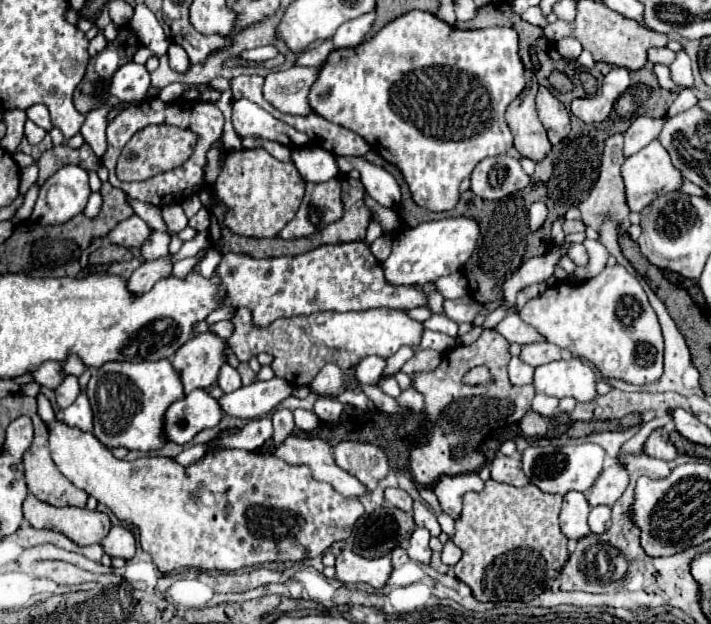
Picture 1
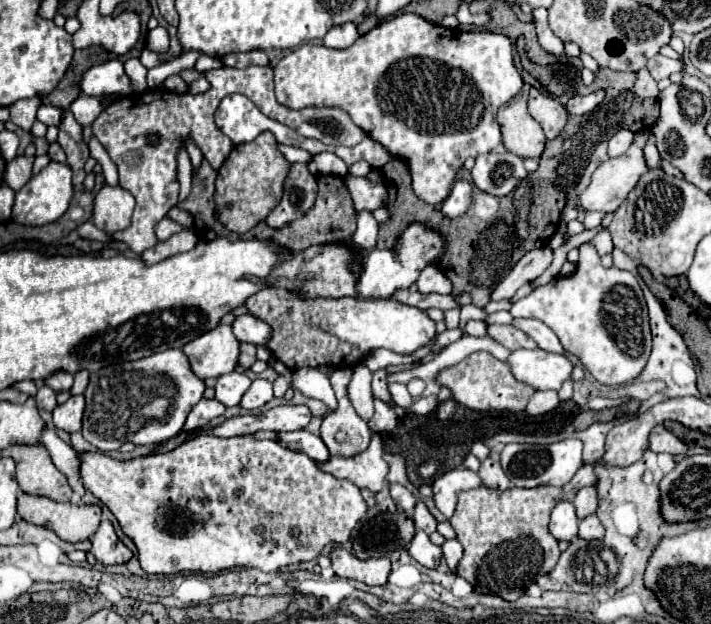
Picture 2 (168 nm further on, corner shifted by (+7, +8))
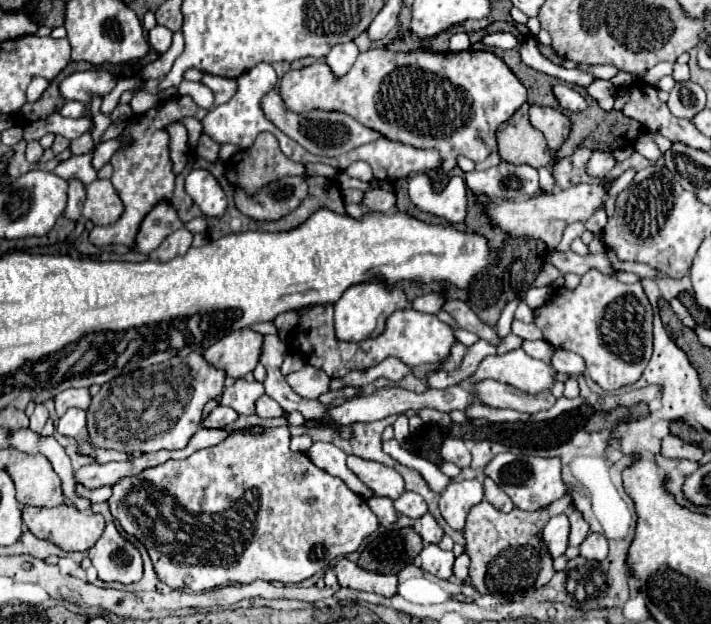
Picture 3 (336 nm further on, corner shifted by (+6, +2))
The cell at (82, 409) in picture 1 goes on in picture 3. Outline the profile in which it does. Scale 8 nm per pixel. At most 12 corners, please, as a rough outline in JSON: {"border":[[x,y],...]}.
{"border":[[78,407],[58,419],[60,435],[78,437],[86,429],[86,411]]}

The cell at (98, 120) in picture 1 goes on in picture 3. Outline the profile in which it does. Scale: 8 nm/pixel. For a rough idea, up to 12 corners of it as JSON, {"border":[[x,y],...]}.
{"border":[[68,101],[60,109],[64,117],[80,119],[86,107],[80,101]]}

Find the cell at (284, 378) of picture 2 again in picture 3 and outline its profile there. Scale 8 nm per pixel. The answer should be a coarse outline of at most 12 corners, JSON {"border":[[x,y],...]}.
{"border":[[230,435],[112,485],[172,589],[300,583],[378,517],[290,451]]}

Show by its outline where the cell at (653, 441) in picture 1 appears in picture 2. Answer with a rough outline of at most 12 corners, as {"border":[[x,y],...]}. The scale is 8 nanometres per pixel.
{"border":[[663,425],[649,437],[655,453],[685,455],[689,447]]}

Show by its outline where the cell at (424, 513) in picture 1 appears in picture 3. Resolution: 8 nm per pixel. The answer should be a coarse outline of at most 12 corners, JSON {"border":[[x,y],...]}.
{"border":[[430,513],[420,517],[424,543],[440,543],[444,531]]}

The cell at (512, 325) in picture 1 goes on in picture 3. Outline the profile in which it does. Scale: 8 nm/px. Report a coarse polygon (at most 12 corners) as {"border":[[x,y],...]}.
{"border":[[556,349],[552,367],[558,373],[584,373],[584,359]]}

